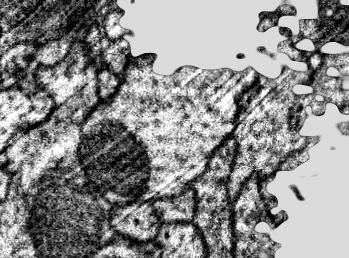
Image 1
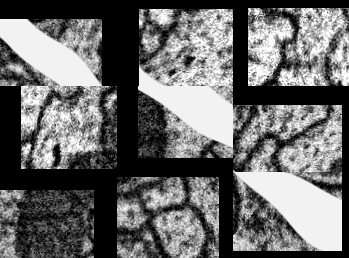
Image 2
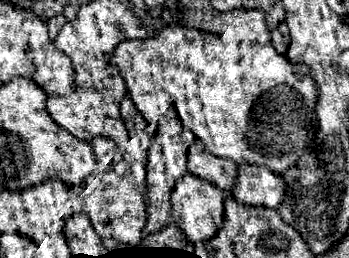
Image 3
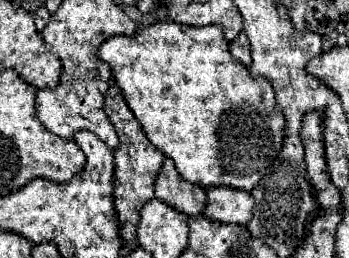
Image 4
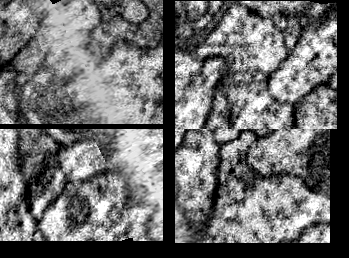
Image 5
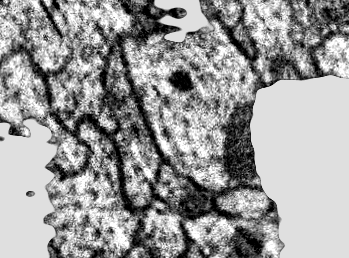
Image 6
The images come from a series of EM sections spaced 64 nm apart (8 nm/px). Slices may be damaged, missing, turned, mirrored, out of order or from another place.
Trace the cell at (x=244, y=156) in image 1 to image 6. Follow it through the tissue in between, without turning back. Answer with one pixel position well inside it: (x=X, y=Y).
(x=90, y=16)

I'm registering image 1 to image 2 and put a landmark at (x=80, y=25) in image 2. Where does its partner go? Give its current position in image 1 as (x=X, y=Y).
(x=79, y=53)

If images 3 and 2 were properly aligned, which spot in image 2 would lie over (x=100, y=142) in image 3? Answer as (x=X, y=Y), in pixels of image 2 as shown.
(x=273, y=135)

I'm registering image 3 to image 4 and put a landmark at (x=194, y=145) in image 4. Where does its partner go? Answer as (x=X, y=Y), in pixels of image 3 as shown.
(x=227, y=125)

